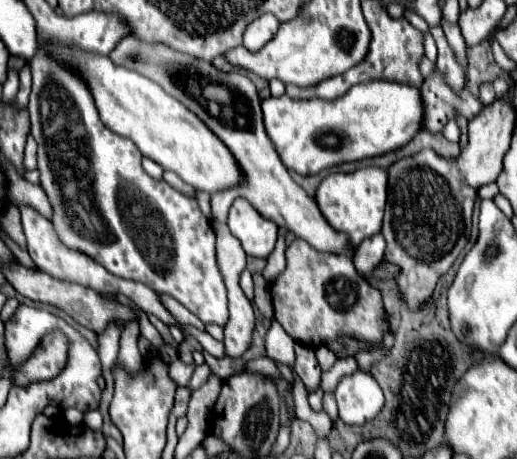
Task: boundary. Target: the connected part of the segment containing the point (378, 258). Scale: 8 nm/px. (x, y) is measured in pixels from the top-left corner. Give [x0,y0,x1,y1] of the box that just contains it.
[353,235,385,275]

